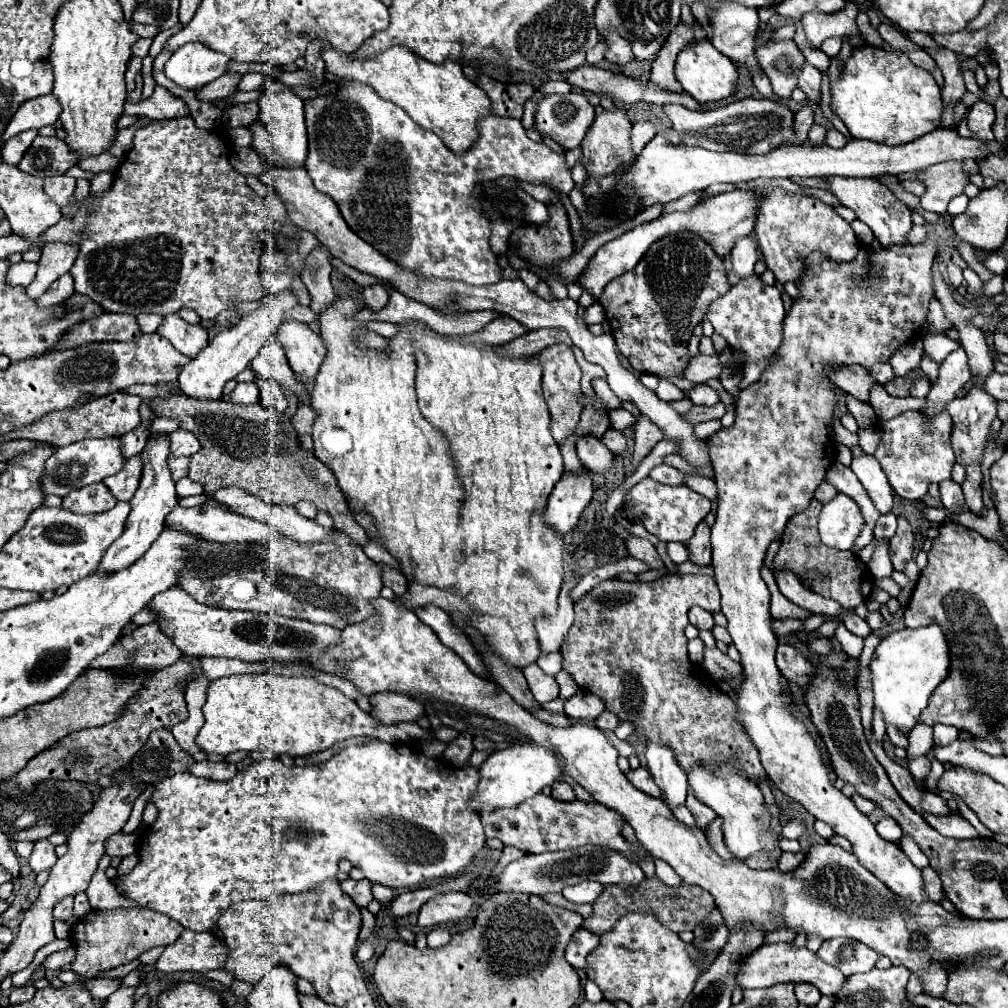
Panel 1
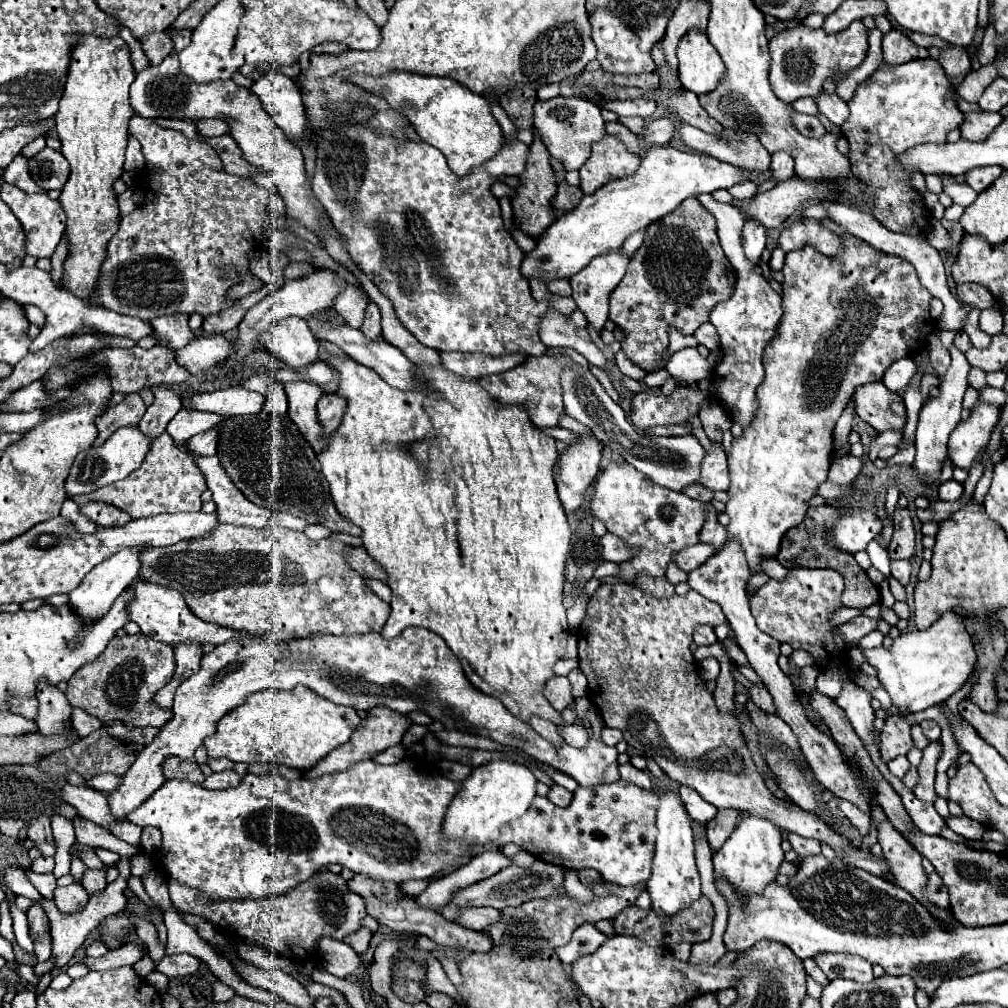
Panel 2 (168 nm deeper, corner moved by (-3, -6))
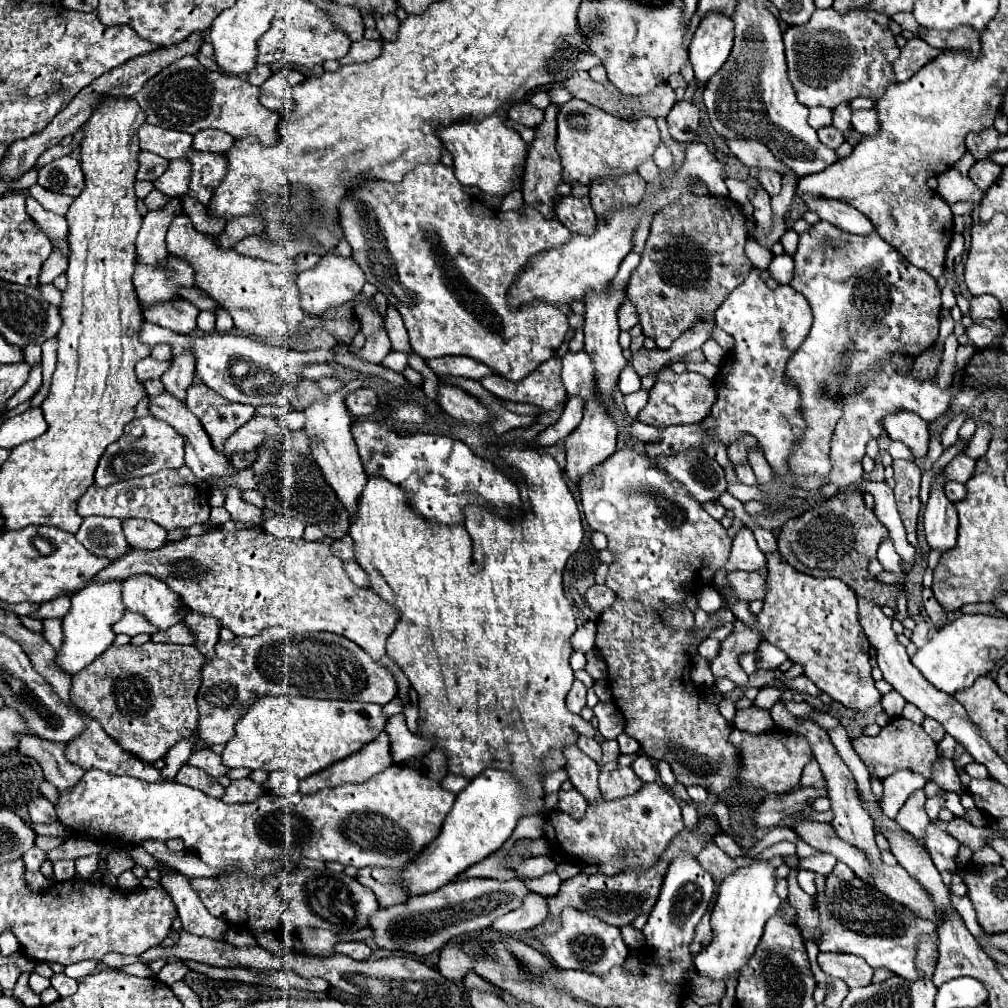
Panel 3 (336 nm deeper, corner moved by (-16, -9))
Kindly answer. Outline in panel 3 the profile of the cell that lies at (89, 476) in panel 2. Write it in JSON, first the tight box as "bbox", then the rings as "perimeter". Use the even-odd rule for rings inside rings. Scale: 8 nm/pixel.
{"bbox":[94,416,186,486],"perimeter":[[[144,416],[144,418],[134,418],[124,428],[124,434],[106,448],[102,460],[96,468],[94,480],[98,486],[108,486],[118,480],[130,480],[130,478],[138,478],[138,476],[156,474],[164,468],[176,470],[180,466],[186,466],[184,438],[164,420],[158,420],[154,416]]]}

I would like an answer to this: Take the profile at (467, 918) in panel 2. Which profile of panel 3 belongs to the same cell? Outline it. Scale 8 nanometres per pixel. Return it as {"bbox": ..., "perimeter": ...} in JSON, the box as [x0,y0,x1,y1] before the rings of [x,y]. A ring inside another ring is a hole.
{"bbox":[492,892,548,932],"perimeter":[[[530,892],[524,900],[524,904],[508,914],[504,914],[502,918],[498,918],[492,928],[500,930],[500,932],[522,932],[522,930],[530,930],[538,924],[544,922],[544,918],[548,916],[548,902],[542,894]]]}

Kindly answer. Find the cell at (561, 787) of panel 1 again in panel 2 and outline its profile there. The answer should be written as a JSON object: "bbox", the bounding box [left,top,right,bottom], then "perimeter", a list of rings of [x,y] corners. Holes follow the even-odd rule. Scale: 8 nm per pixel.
{"bbox":[547,785,573,807],"perimeter":[[[553,785],[547,799],[553,803],[553,805],[559,805],[559,807],[567,807],[573,799],[573,793],[569,793],[565,787],[559,787],[559,785]]]}

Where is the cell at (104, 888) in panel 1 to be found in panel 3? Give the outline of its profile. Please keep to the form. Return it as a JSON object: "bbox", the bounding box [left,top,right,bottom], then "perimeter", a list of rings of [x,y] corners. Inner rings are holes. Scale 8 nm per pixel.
{"bbox":[158,960,188,986],"perimeter":[[[176,960],[176,962],[168,962],[168,964],[158,972],[158,978],[160,978],[160,982],[164,982],[164,984],[170,986],[170,984],[182,980],[182,978],[186,976],[186,972],[188,972],[186,964],[180,962],[180,960]]]}

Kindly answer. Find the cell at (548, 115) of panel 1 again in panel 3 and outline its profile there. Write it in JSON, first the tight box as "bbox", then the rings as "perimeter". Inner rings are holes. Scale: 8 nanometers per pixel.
{"bbox":[556,98,660,186],"perimeter":[[[576,98],[560,106],[556,150],[562,160],[562,180],[570,186],[574,182],[590,186],[600,178],[616,180],[622,174],[636,172],[642,162],[652,158],[658,144],[660,132],[656,120],[650,116],[640,120],[622,120]]]}

